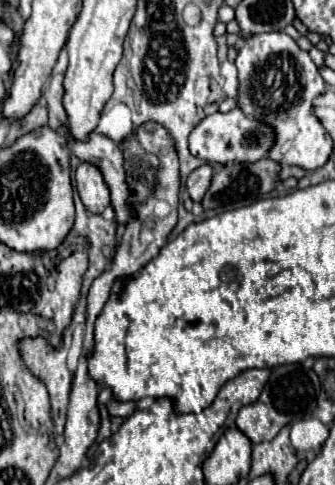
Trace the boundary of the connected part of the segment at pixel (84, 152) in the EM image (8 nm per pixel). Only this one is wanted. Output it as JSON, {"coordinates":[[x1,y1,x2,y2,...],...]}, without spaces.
{"coordinates":[[67,132,67,142,71,152,79,160,91,162,101,168,101,174,111,190,111,206,115,208,115,214,117,214,115,222,119,226,125,226,131,220,131,206,127,206,127,198,131,196,131,190,127,190,121,148,113,140,97,132,91,132,87,142,79,142,71,138,71,134]]}

